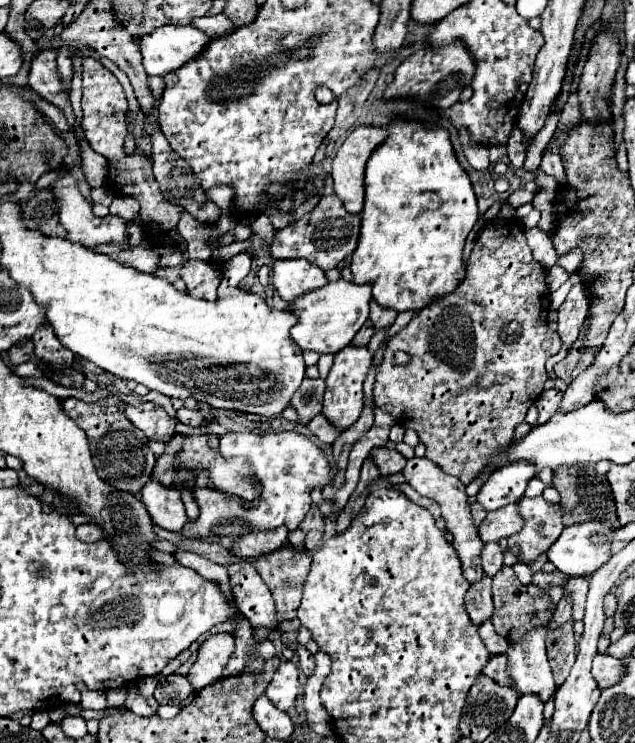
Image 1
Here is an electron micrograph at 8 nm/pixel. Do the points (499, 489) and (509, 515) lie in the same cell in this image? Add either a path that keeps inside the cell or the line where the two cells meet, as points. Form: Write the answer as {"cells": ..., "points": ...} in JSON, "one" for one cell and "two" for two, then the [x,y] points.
{"cells":"two","points":[[488,512],[499,510],[500,508],[507,506],[508,504],[519,501]]}

